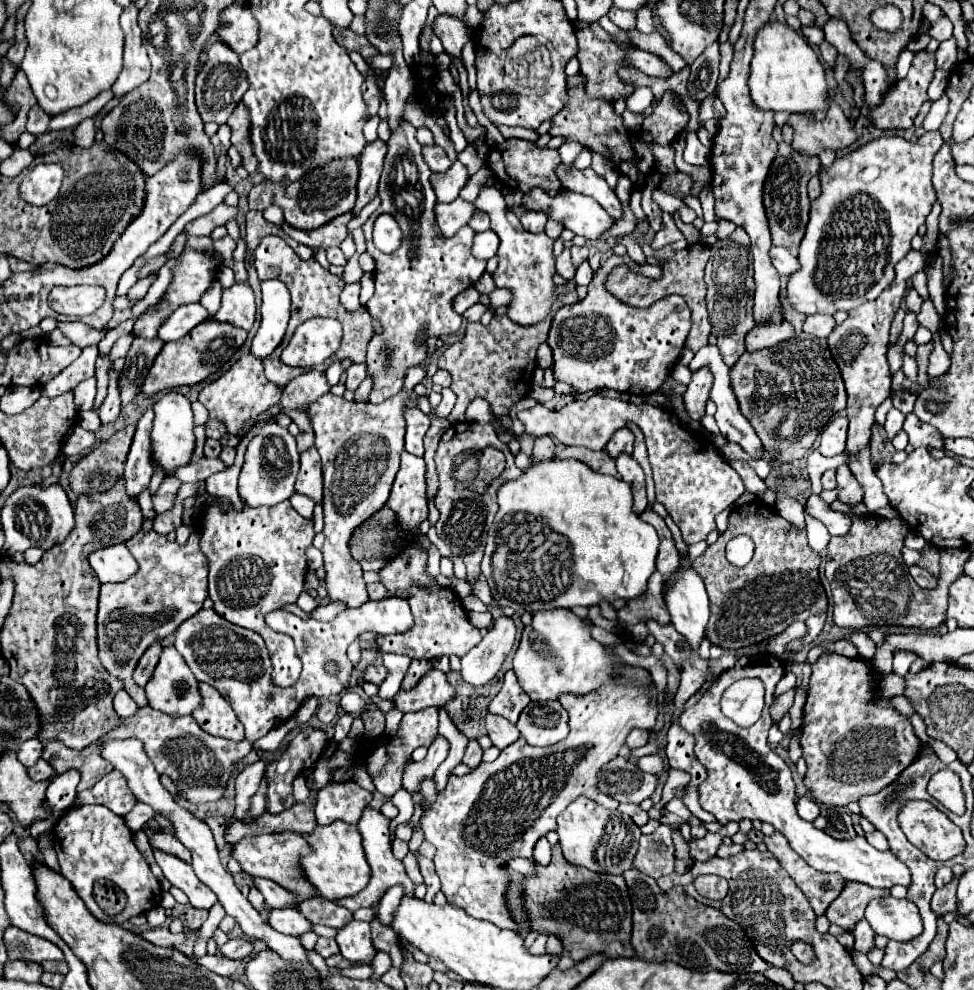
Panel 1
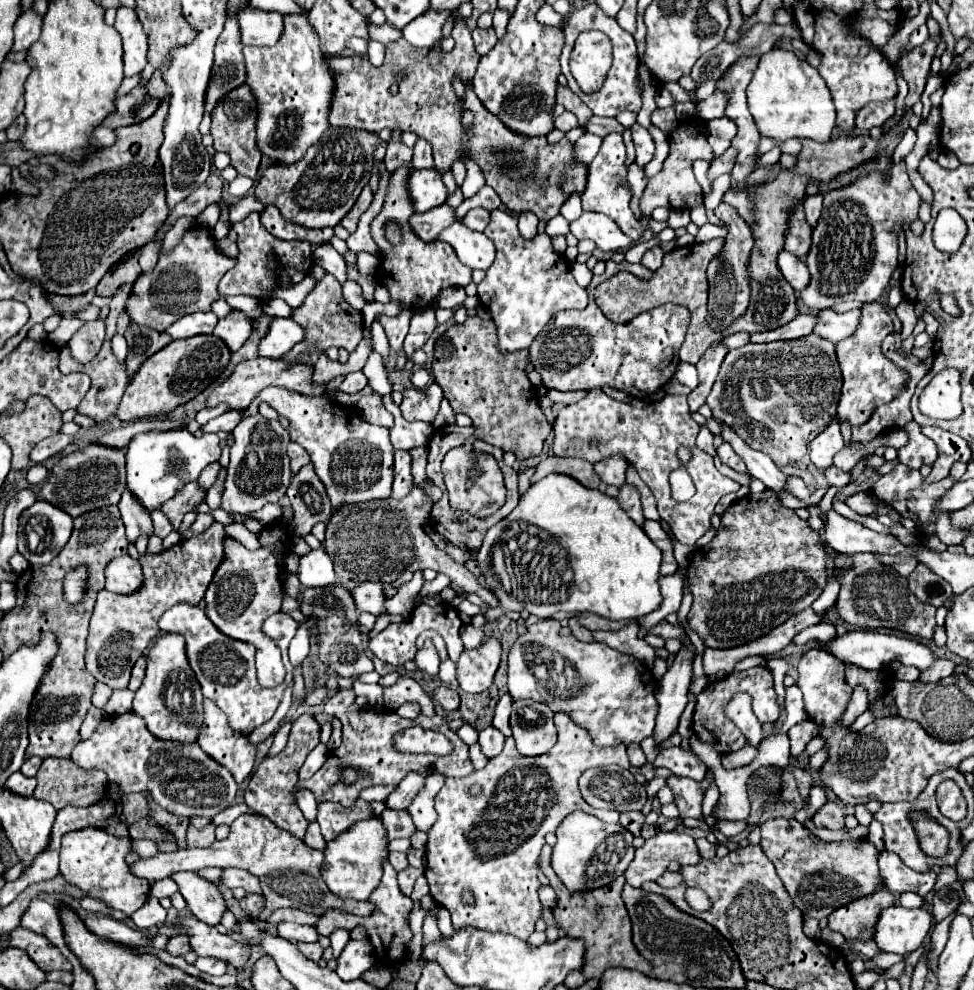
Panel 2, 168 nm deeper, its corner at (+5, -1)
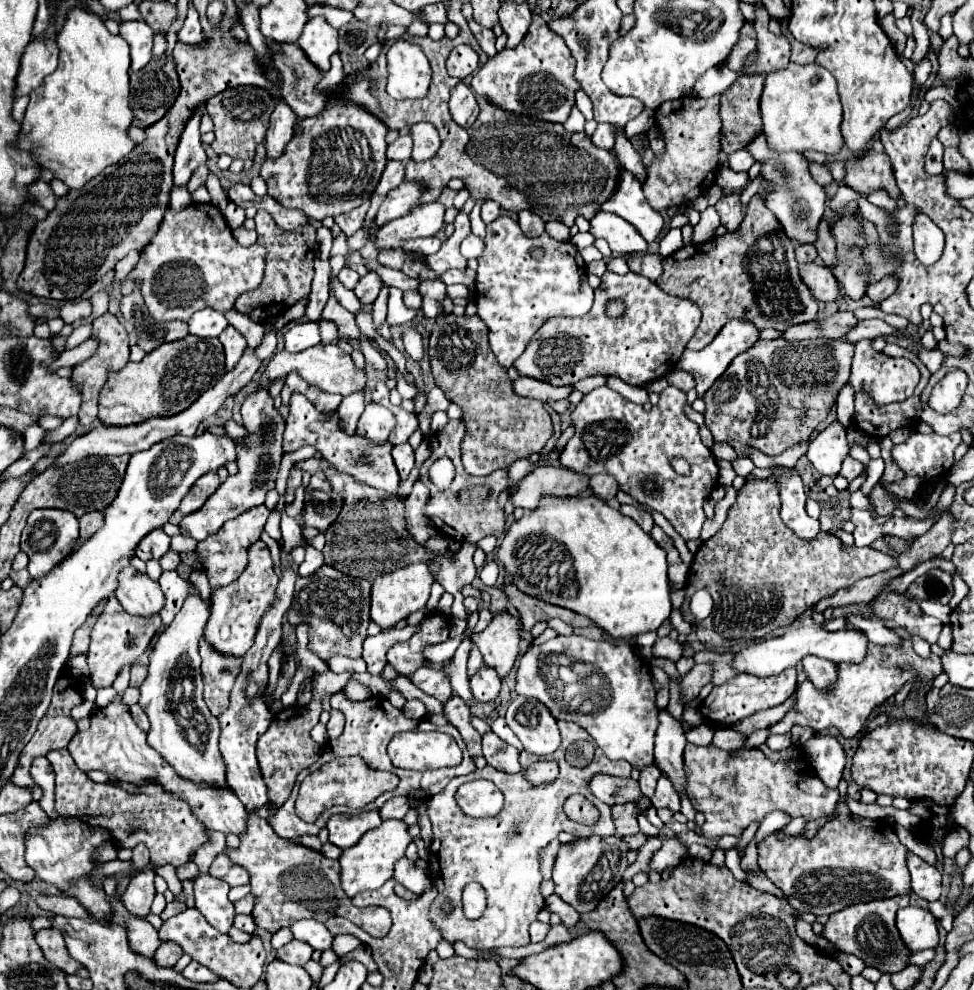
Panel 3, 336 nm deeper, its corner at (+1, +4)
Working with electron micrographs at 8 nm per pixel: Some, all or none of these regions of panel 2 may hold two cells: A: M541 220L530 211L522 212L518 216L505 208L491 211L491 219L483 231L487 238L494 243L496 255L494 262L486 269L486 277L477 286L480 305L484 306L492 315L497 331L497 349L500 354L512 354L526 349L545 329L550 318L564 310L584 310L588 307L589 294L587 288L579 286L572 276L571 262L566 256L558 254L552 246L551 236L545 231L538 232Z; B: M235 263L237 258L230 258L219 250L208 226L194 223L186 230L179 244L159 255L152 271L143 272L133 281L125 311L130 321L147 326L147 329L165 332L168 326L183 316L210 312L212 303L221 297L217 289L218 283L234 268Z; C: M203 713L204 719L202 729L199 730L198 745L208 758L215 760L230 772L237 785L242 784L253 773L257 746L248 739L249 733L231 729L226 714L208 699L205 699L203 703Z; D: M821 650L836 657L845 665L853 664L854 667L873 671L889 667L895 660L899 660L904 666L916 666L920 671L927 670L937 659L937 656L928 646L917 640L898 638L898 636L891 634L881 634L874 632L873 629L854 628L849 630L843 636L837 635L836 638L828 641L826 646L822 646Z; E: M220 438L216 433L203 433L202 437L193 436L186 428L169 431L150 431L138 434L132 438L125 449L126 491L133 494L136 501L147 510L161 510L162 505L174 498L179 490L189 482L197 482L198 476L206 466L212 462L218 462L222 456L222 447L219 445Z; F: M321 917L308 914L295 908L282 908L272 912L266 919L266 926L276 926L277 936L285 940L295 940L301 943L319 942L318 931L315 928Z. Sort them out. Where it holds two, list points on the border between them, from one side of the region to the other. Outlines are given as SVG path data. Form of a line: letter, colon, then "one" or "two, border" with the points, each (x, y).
A: two, border (517, 216), (516, 225), (522, 236), (530, 239), (538, 232)
B: one
C: one
D: one
E: one
F: two, border (314, 926), (282, 921), (277, 927)

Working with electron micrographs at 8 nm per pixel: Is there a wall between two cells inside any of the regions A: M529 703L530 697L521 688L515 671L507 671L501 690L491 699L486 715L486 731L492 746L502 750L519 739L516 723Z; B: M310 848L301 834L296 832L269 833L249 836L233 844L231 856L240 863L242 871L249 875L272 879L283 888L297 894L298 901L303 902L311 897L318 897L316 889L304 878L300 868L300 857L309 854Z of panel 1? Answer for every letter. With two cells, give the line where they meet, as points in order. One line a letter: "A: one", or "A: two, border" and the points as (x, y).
A: two, border (487, 712), (502, 716), (515, 724)
B: one

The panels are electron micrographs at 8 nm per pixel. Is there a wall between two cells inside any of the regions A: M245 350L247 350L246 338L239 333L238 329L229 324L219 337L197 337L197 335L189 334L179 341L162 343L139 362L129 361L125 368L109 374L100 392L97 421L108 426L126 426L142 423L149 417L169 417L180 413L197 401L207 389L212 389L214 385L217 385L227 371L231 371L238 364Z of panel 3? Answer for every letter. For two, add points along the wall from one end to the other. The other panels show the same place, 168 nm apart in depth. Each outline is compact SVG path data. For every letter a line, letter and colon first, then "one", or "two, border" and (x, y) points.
A: two, border (219, 337), (218, 340), (224, 352), (224, 366), (227, 370)

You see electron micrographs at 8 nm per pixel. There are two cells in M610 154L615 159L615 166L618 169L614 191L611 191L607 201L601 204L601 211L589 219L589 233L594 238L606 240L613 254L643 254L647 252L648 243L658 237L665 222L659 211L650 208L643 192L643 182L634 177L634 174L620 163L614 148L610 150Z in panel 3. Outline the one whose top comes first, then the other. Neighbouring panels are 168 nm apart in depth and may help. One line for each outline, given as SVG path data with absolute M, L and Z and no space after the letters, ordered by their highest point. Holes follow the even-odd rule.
M614 148L610 150L610 154L615 159L618 173L614 191L611 191L610 197L601 204L600 209L626 219L638 234L650 243L658 237L665 222L659 211L650 208L643 192L643 182L620 163Z
M601 210L589 219L589 223L589 233L594 238L606 240L613 254L637 255L647 252L647 241L638 234L633 225L618 214Z

